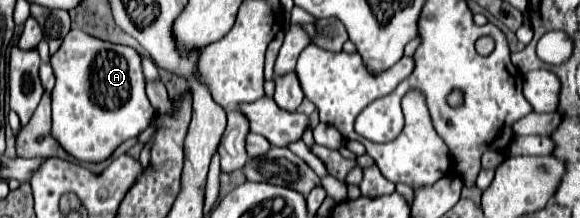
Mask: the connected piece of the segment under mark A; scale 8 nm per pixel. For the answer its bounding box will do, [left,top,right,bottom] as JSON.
[51,30,155,162]

